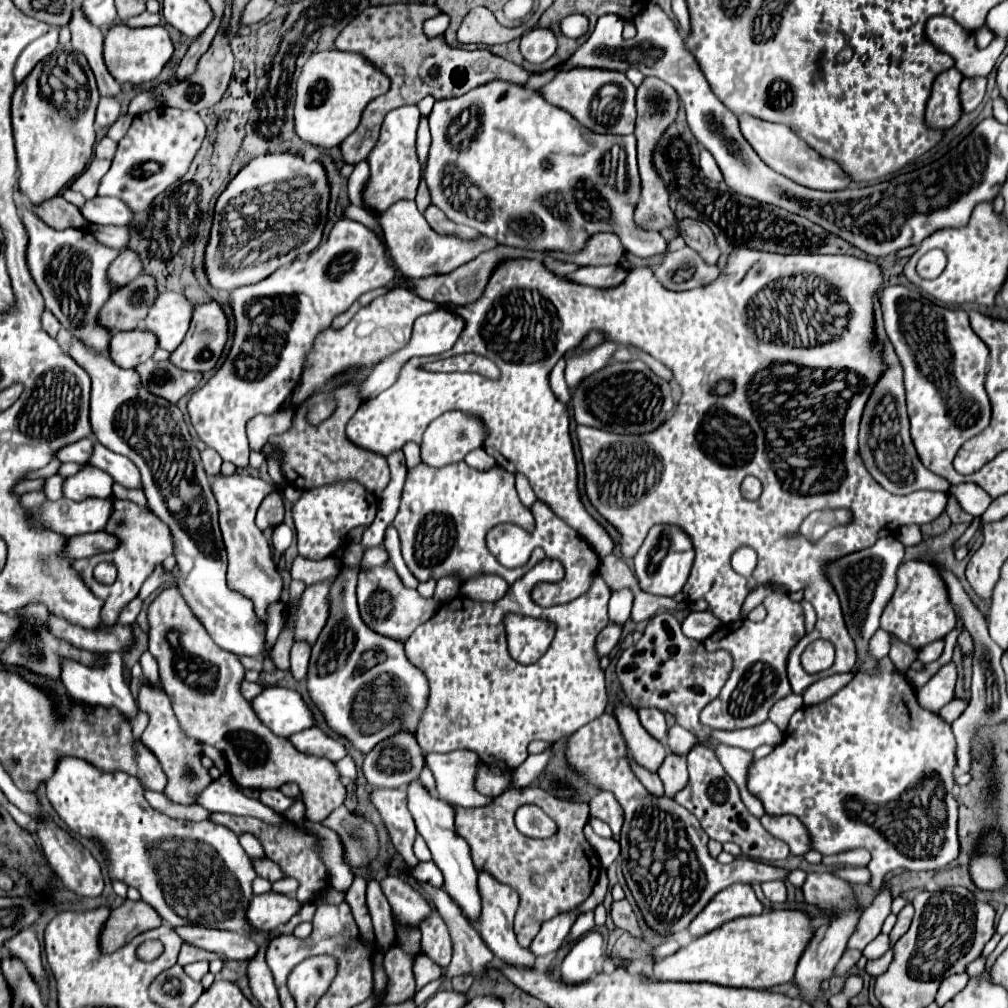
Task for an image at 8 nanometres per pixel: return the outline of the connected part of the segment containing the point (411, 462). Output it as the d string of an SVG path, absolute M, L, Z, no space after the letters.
M407 444L407 448L403 448L403 452L405 452L405 460L407 460L409 468L413 468L415 464L421 464L421 454L419 454L417 444Z

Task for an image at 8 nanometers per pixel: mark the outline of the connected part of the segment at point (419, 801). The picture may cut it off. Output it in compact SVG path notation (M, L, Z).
M415 780L415 782L411 782L407 786L407 798L409 798L409 812L411 812L413 820L415 820L417 832L425 838L425 842L427 842L431 854L433 854L433 862L443 872L443 878L445 878L443 888L445 888L445 892L449 892L449 896L461 906L465 916L471 922L475 922L475 918L479 916L477 870L473 866L467 842L453 828L453 808L451 808L451 804L441 802L439 798L431 796L429 790L419 780Z

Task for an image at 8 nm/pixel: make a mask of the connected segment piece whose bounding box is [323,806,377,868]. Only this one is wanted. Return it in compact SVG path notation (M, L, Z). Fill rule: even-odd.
M345 806L333 810L325 820L325 826L335 830L345 846L345 862L351 868L367 868L377 856L377 832L375 828L351 814Z

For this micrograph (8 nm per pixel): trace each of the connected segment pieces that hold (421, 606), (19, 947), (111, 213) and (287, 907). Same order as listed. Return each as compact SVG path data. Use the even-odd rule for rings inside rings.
M383 564L383 566L371 566L371 568L363 568L359 572L359 584L357 584L357 602L359 602L359 612L363 622L389 638L397 638L397 640L407 640L413 630L427 622L439 608L439 604L433 598L421 598L417 590L409 590L401 578L397 576L395 568L391 564Z
M27 928L27 930L19 932L15 938L11 938L9 942L5 942L5 948L11 956L17 956L27 964L35 982L43 982L45 970L41 964L41 944L39 944L33 928Z
M101 196L87 200L87 204L81 208L81 212L91 224L113 224L113 226L131 224L131 218L135 216L123 200L101 198Z
M267 892L261 896L253 896L247 920L259 932L271 932L281 924L287 924L297 912L301 902L279 892Z

